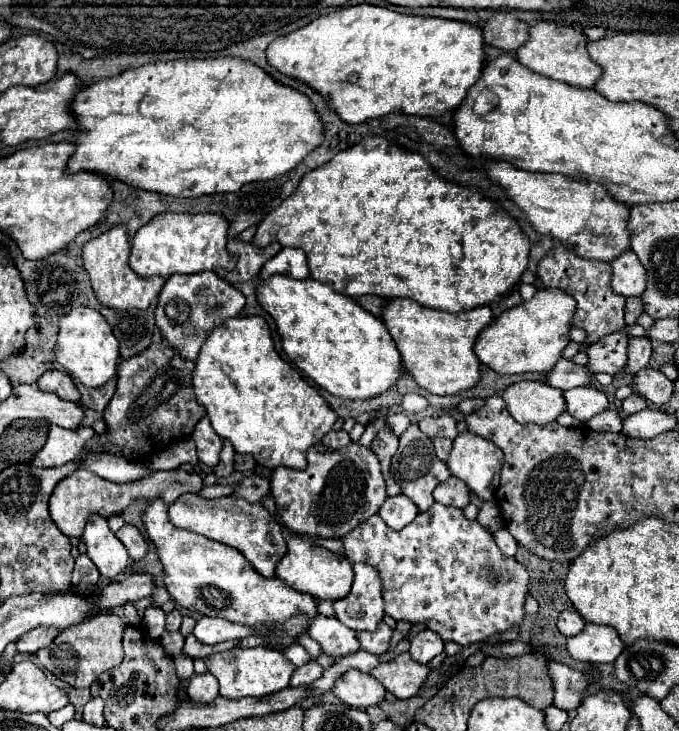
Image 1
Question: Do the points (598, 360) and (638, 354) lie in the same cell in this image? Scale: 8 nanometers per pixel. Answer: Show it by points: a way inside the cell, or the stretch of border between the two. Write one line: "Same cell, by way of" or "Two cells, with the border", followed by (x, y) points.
Two cells, with the border (620, 371), (620, 369), (623, 369), (625, 367), (625, 364), (628, 360), (628, 347), (630, 337)

